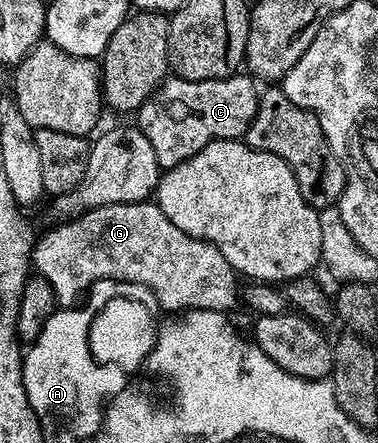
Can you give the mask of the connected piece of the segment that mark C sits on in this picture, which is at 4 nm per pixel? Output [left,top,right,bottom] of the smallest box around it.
[135,75,258,170]

